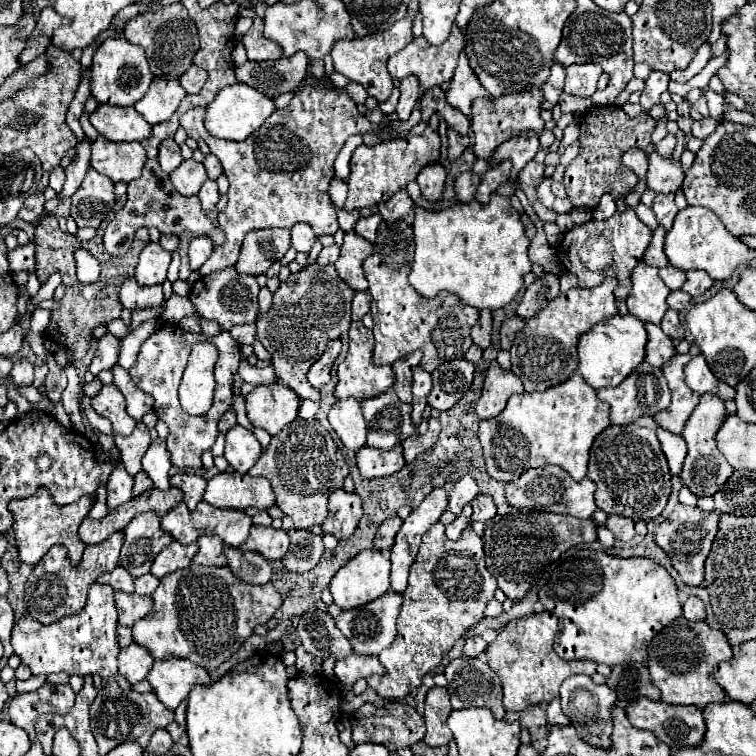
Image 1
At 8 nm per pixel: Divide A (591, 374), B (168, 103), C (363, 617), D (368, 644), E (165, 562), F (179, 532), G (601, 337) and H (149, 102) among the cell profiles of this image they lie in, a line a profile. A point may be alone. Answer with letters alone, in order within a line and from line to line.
A G
B H
C D
E
F

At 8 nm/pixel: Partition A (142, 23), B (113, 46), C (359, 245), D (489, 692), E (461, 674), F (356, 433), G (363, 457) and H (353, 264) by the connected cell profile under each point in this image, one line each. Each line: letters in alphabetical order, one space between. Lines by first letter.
A
B
C H
D E
F
G

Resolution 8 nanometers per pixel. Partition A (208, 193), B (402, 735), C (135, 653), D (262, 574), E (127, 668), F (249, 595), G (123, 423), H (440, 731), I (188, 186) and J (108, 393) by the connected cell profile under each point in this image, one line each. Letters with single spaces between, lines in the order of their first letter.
A
B
C E
D
F
G J
H
I

